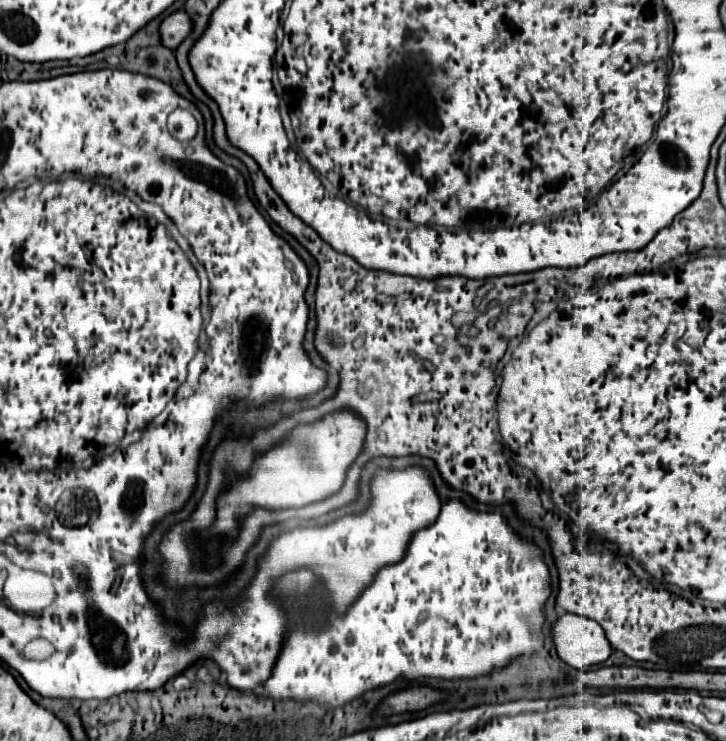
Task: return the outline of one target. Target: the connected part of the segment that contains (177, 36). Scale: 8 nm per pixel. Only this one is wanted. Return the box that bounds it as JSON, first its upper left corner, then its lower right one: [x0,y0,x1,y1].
[160,11,190,49]

